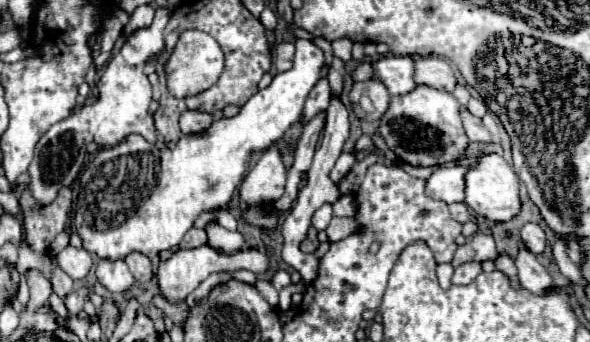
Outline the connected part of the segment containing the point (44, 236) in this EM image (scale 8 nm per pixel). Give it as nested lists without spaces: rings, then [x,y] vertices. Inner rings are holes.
[[[62,188],[56,202],[50,206],[38,208],[34,198],[28,190],[24,190],[20,198],[24,216],[26,216],[26,234],[28,244],[32,250],[48,250],[50,242],[66,228],[72,208],[72,192],[68,188]]]

